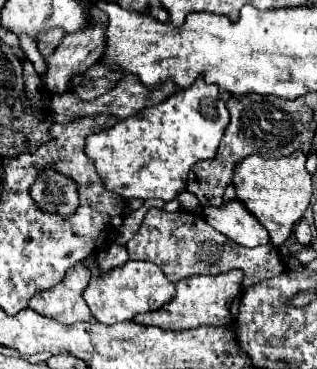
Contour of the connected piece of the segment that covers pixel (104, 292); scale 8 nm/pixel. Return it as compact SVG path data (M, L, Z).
M90 255L82 261L84 267L90 267L92 279L84 291L84 299L92 311L92 317L100 323L114 325L120 321L132 319L136 313L154 311L168 303L174 295L174 285L164 277L164 273L150 261L128 261L122 267L114 267L114 271L100 273L96 255Z

